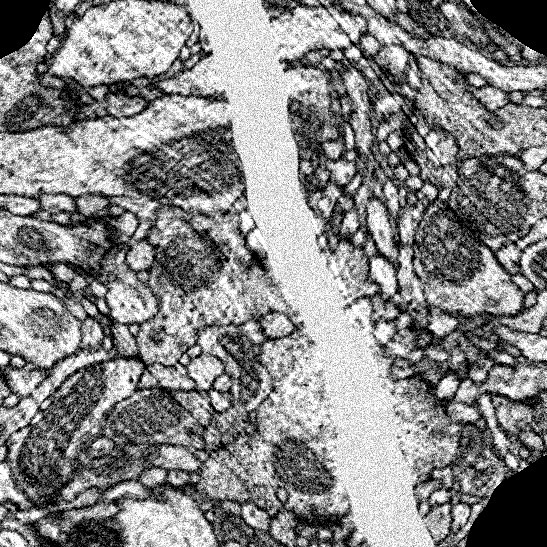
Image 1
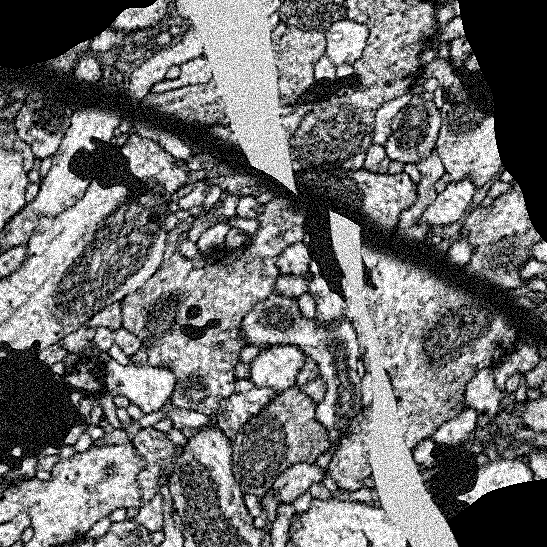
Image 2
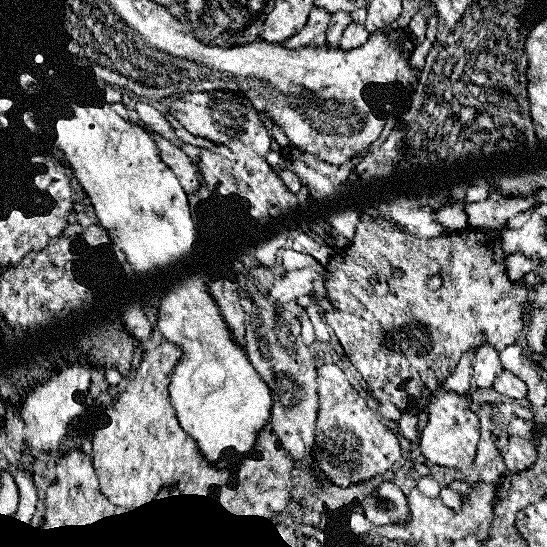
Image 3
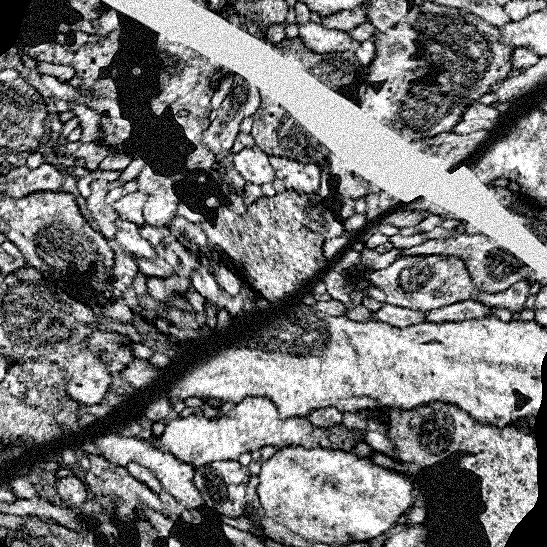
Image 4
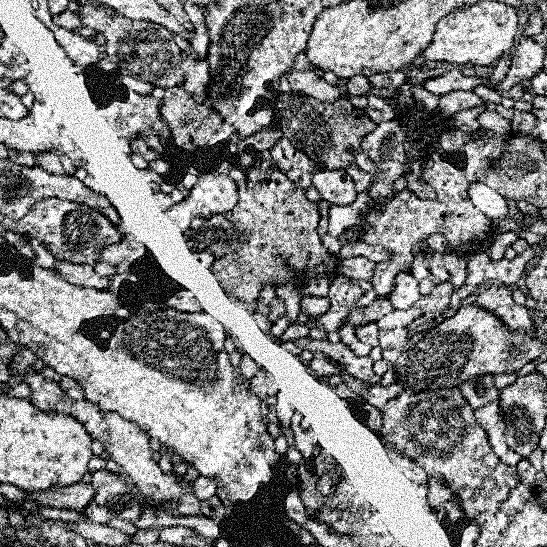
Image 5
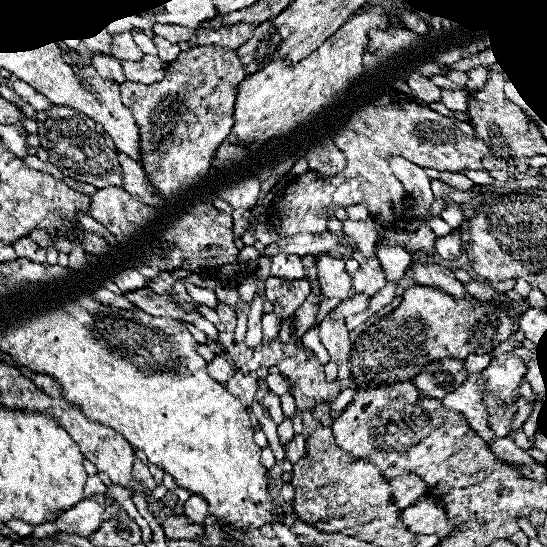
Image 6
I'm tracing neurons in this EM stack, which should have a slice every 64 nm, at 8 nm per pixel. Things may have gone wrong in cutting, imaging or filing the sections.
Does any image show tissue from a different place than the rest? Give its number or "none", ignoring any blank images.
3

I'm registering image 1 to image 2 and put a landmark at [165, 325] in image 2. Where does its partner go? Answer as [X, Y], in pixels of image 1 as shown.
[183, 274]

